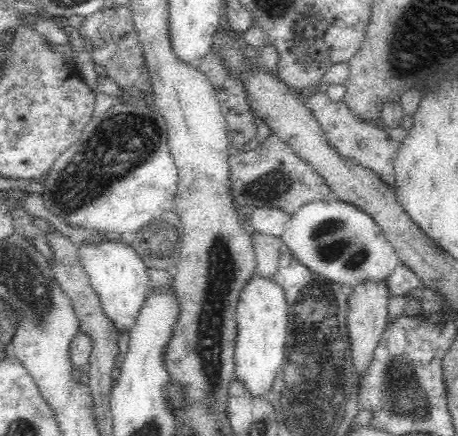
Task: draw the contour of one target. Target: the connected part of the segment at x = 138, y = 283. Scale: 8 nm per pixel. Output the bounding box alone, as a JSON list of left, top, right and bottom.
[79,234,150,335]

